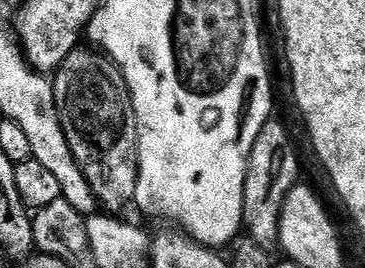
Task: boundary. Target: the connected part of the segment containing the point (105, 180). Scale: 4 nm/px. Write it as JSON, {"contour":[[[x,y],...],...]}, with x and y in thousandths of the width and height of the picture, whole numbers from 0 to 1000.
{"contour":[[[214,175],[151,261],[142,287],[145,347],[156,384],[156,422],[195,545],[195,575],[238,664],[249,709],[266,728],[266,757],[290,795],[332,799],[351,761],[375,739],[375,668],[381,664],[381,545],[375,541],[375,429],[342,280],[296,209],[241,175]]]}

